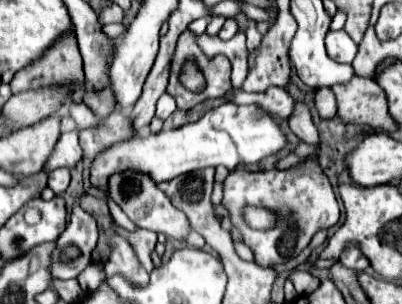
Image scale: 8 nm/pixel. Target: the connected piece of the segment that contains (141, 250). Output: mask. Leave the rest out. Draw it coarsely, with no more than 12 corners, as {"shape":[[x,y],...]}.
{"shape":[[114,226],[114,230],[134,244],[140,264],[150,272],[154,264],[150,252],[156,244],[156,234],[140,230],[134,234]]}

